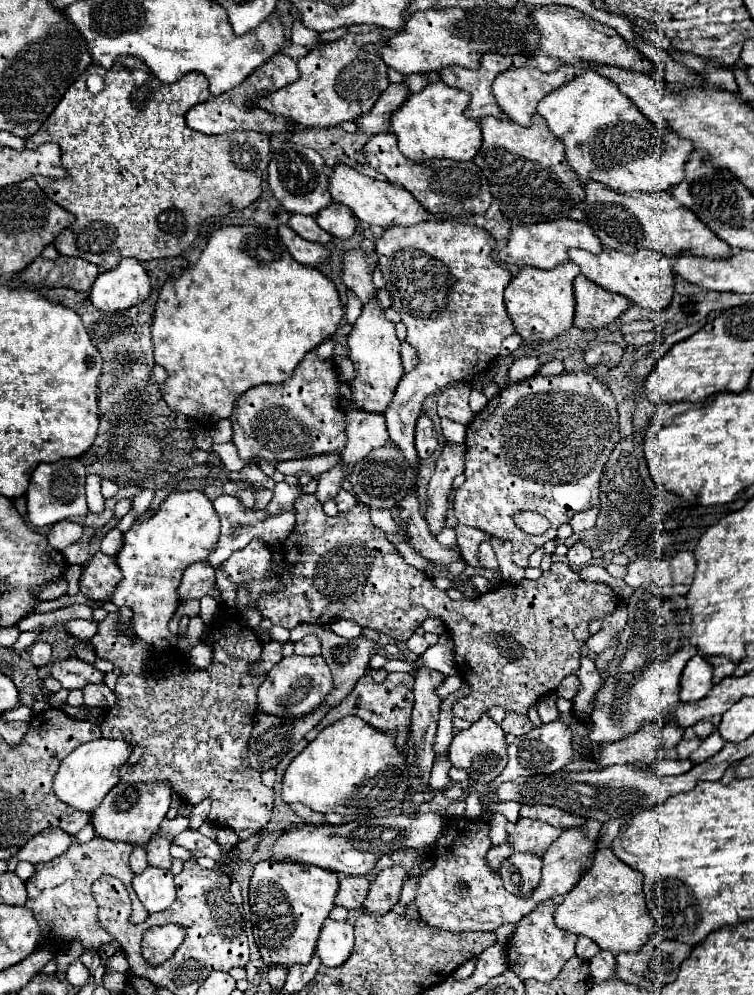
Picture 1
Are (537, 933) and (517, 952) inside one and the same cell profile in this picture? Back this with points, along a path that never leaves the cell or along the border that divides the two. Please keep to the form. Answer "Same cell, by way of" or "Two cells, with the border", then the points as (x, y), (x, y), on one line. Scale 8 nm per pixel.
Same cell, by way of (533, 949)

